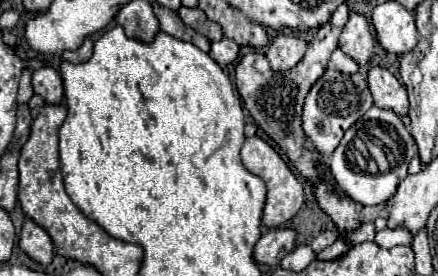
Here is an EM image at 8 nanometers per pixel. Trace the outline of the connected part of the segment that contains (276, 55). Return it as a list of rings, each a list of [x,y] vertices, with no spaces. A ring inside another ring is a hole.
[[[277,33],[267,45],[267,59],[275,71],[287,71],[297,65],[305,55],[305,39],[295,33]]]

